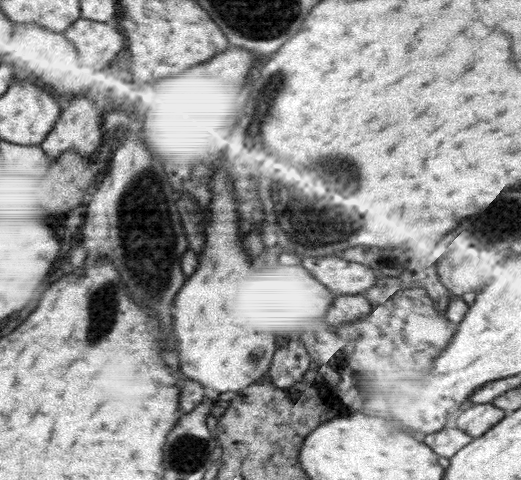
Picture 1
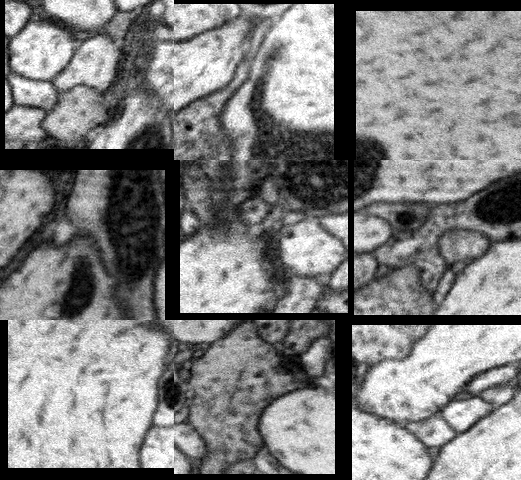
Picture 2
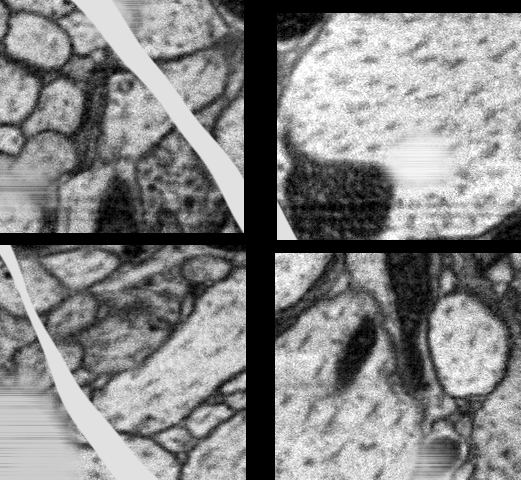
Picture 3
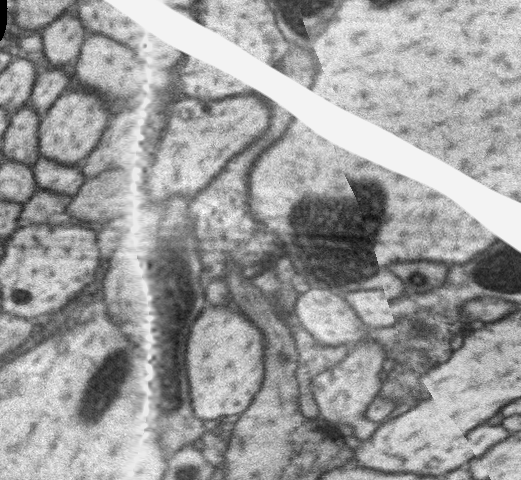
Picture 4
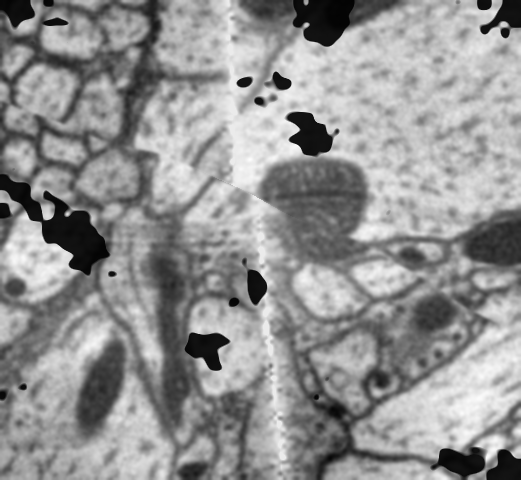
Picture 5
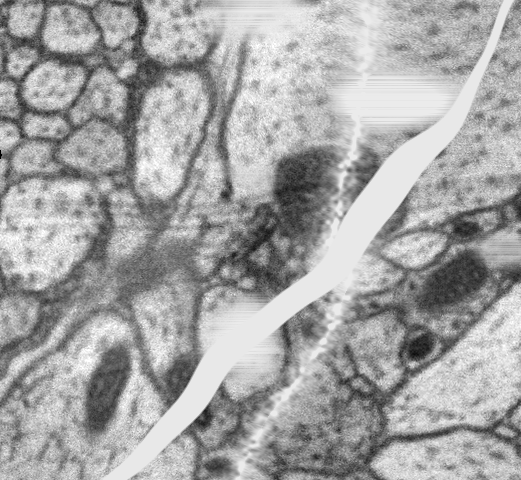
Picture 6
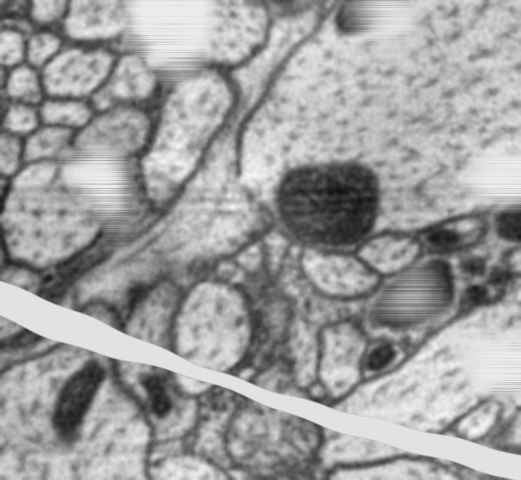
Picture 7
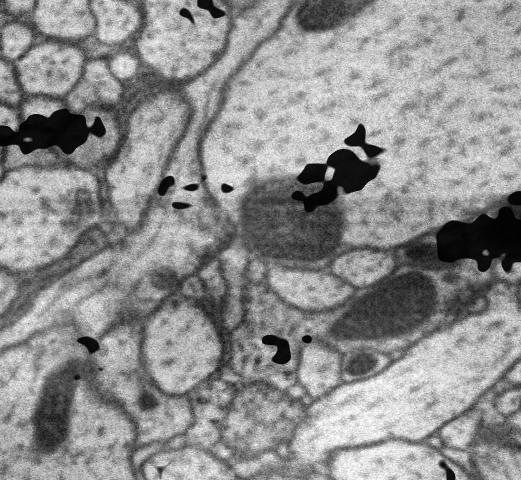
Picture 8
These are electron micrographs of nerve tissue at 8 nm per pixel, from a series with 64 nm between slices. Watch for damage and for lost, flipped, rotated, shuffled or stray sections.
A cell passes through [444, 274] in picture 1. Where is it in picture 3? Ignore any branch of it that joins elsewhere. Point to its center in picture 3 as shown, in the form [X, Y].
[196, 271]

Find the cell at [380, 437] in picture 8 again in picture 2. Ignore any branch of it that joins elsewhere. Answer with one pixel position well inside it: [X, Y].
[513, 295]

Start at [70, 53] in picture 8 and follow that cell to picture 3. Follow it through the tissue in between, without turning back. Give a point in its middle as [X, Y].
[8, 94]

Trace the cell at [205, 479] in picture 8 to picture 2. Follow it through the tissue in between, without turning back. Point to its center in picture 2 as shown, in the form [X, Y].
[169, 460]

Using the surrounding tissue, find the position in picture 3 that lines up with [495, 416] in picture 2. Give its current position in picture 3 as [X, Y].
[237, 421]

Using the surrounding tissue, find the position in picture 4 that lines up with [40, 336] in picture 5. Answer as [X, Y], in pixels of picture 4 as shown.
[43, 341]

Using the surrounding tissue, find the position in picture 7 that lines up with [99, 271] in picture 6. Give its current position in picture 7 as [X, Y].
[99, 258]

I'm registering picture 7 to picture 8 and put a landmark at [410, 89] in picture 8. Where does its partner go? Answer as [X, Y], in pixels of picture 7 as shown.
[435, 85]

